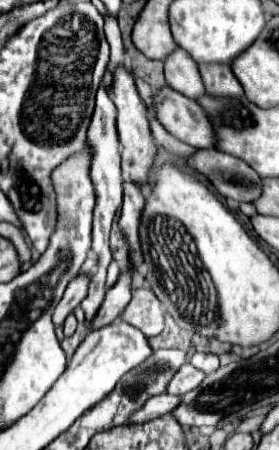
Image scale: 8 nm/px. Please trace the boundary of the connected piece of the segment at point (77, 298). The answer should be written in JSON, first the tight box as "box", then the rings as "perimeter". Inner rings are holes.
{"box":[53,276,89,326],"perimeter":[[[77,276],[69,282],[61,302],[53,310],[53,324],[55,326],[61,326],[67,318],[67,314],[81,304],[81,300],[87,296],[87,284],[89,284],[89,278],[83,278],[83,276]]]}

